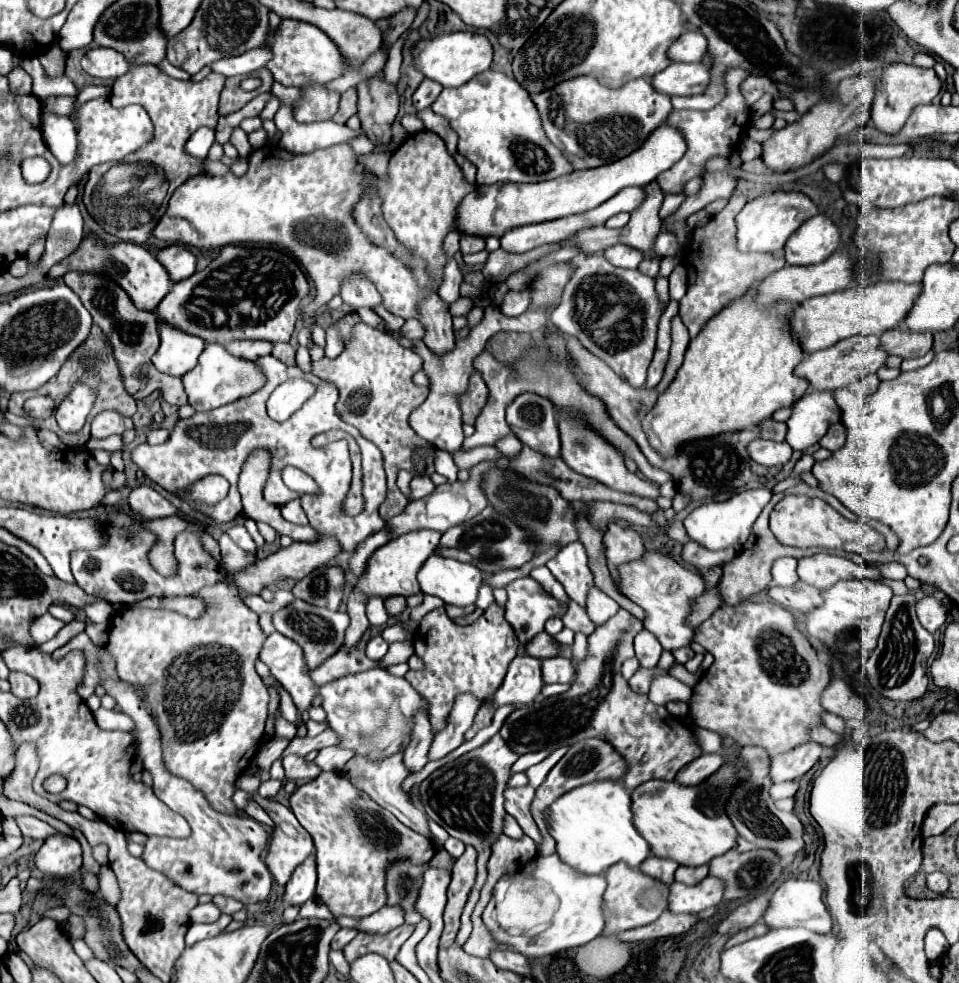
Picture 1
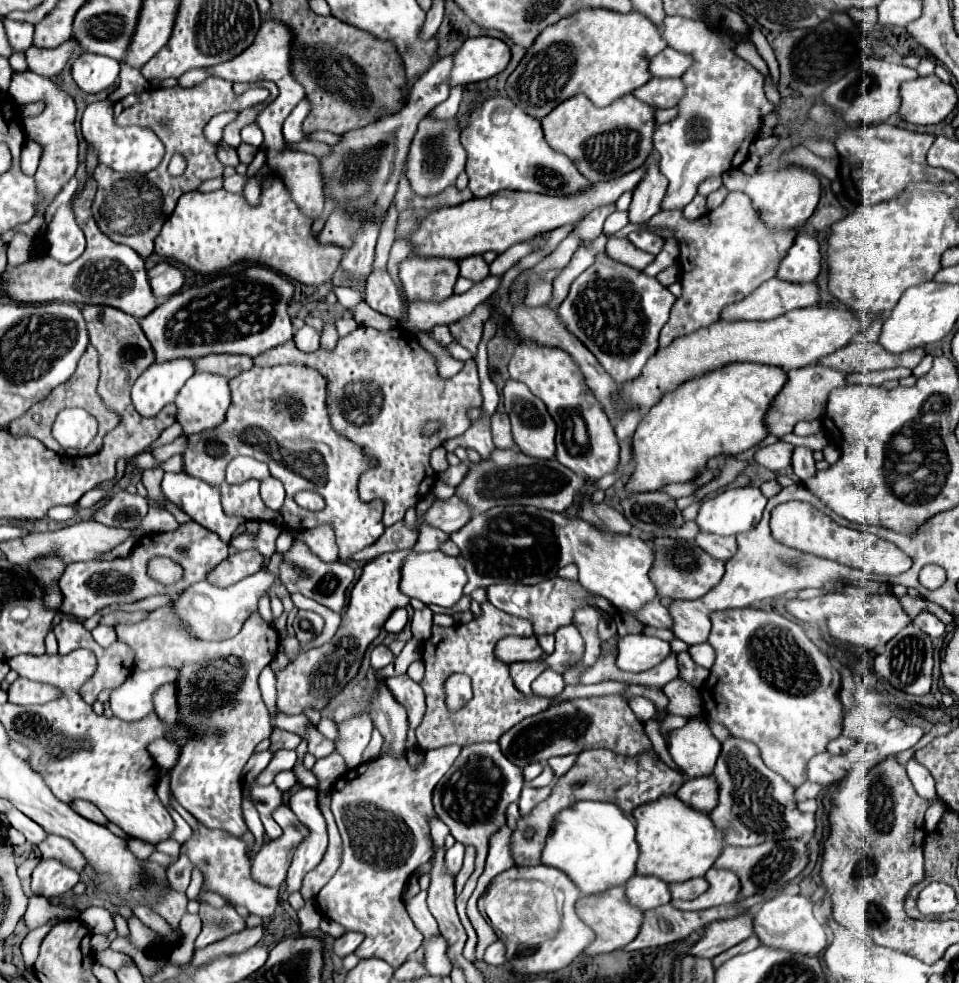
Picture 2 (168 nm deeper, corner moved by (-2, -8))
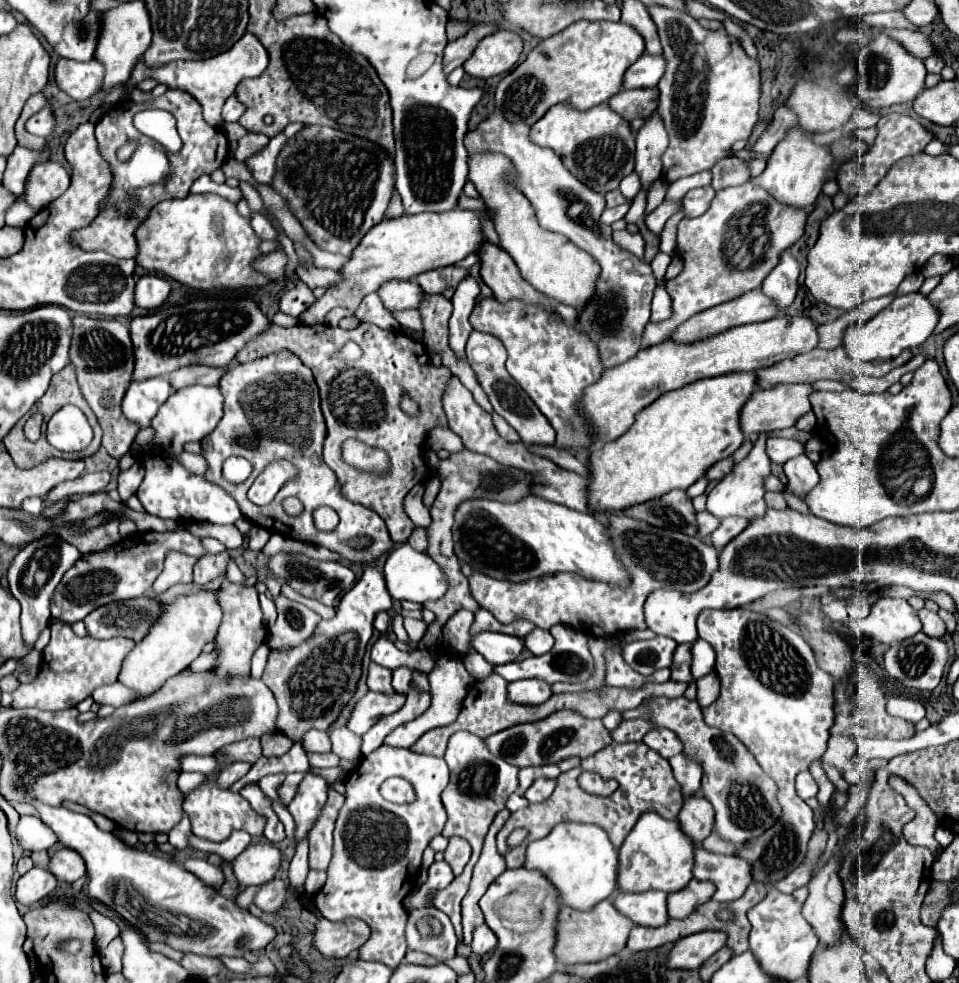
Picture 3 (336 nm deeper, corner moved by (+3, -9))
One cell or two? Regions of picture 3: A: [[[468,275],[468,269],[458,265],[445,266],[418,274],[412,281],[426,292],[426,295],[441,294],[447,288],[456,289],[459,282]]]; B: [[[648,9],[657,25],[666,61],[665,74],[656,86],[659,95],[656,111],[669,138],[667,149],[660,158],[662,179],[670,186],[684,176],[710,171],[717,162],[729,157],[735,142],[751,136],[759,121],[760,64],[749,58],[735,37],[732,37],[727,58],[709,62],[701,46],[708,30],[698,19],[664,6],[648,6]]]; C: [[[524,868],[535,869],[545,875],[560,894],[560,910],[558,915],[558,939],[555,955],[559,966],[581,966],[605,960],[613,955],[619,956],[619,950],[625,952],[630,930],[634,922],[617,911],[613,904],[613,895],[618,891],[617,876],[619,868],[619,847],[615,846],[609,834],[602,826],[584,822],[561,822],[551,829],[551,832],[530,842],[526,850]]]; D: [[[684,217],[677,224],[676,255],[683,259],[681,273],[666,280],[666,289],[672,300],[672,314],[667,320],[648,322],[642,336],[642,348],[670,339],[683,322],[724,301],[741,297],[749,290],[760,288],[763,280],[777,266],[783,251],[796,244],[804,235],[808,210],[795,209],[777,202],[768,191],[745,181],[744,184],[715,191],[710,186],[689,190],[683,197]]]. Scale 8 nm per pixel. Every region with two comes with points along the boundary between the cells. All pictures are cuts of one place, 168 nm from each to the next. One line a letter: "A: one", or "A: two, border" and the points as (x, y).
A: one
B: one
C: two, border (612, 897), (607, 897), (586, 910), (563, 904), (560, 905)
D: two, border (716, 191), (706, 210), (695, 217), (684, 217)

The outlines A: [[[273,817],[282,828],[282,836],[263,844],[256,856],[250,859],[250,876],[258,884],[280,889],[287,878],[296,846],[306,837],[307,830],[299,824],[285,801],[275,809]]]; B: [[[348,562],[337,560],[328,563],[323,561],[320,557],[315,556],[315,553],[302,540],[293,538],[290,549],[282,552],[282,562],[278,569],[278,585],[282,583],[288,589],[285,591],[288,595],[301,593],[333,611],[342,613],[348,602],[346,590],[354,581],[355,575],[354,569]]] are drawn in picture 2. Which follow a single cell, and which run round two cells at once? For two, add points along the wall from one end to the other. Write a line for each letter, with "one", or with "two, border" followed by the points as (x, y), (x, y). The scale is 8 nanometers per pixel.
A: one
B: one

